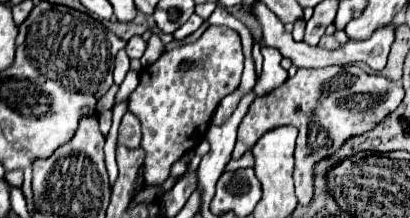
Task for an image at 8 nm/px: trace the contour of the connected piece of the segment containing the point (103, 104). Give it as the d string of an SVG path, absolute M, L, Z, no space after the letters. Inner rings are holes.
M114 84L100 100L98 100L98 104L96 104L96 110L112 110L112 106L114 106L114 96L116 96L116 92L118 92L118 86Z

